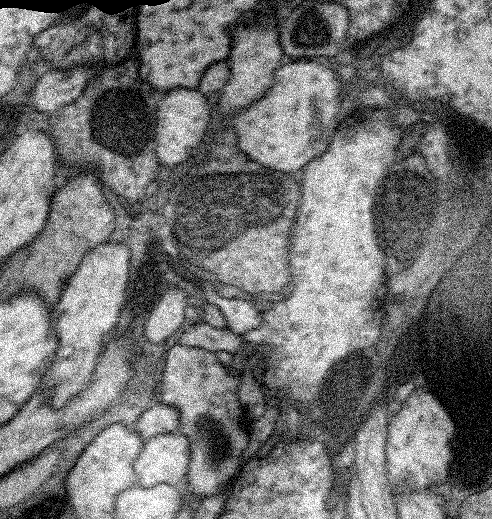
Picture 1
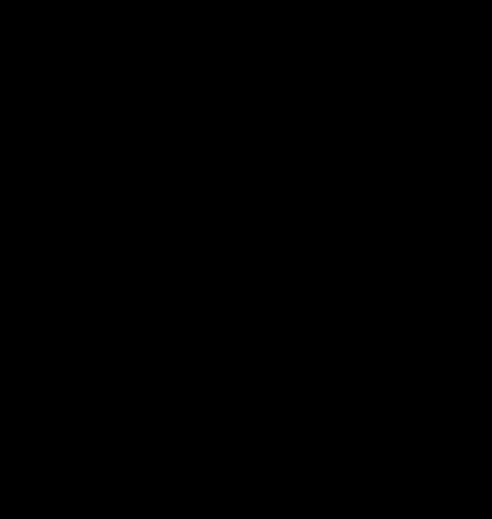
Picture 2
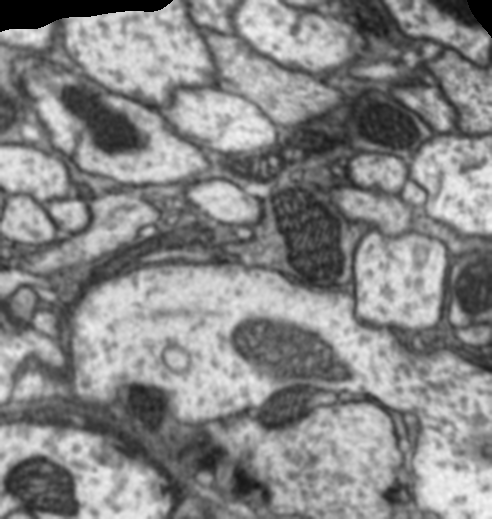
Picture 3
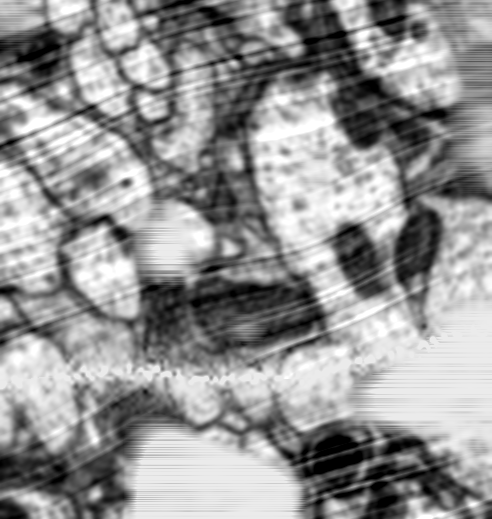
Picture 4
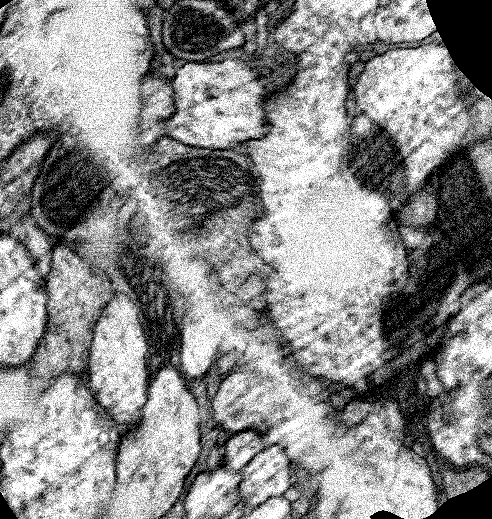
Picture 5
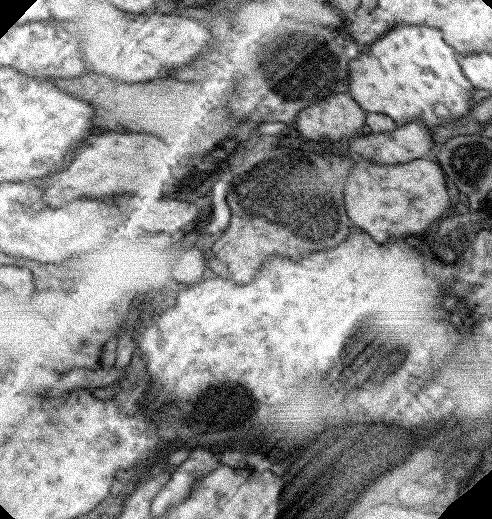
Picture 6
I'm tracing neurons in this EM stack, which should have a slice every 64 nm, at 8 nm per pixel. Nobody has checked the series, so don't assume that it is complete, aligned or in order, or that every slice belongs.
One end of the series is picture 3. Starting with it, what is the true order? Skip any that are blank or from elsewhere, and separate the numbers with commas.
3, 4, 5, 6, 1

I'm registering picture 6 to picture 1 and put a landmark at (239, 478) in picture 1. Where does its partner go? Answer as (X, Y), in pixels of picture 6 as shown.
(67, 387)

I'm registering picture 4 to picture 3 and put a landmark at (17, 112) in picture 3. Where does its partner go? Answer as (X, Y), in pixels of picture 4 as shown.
(45, 89)

